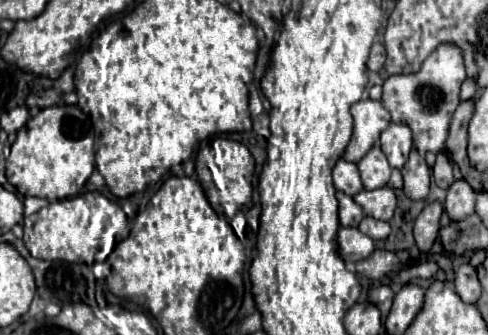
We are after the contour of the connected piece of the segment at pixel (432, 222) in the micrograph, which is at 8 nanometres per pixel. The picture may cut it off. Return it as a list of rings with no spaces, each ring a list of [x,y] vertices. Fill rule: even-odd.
[[[432,202],[416,218],[414,238],[416,238],[418,250],[426,248],[426,252],[428,252],[432,248],[432,244],[434,244],[434,240],[438,236],[438,230],[440,230],[440,226],[438,226],[440,216],[442,216],[442,204],[440,202]]]

